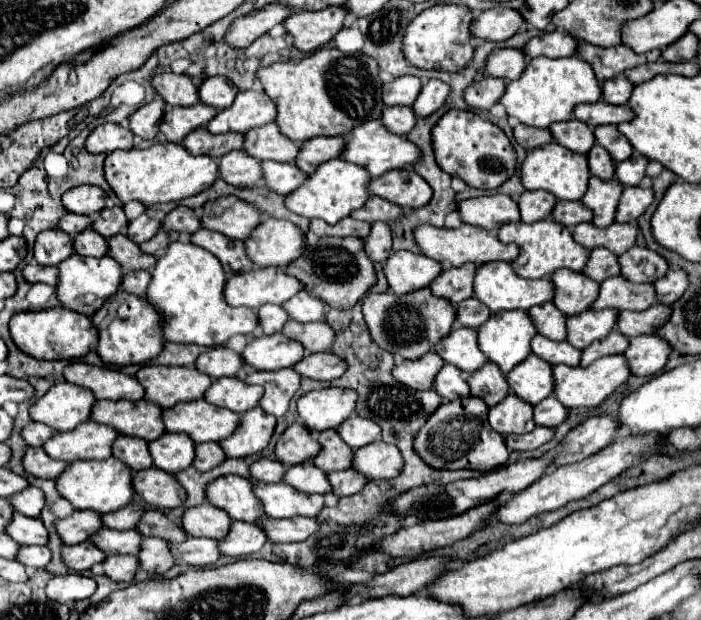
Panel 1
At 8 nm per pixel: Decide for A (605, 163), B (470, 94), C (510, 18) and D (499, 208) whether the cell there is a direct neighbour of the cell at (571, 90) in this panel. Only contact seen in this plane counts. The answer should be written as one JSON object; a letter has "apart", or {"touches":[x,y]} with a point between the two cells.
{"A":"apart","B":{"touches":[503,92]},"C":"apart","D":"apart"}

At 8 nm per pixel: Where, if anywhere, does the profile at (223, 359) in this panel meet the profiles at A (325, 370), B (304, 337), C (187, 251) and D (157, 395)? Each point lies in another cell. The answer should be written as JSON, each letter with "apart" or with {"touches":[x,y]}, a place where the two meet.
{"A":"apart","B":"apart","C":{"touches":[215,346]},"D":{"touches":[203,372]}}

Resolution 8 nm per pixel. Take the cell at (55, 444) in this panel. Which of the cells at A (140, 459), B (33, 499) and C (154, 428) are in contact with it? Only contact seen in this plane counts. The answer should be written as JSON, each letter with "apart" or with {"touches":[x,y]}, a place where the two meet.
{"A":{"touches":[111,445]},"B":"apart","C":{"touches":[105,425]}}

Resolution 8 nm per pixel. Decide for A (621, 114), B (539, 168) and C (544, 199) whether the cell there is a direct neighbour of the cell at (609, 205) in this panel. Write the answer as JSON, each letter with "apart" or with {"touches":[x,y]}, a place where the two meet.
{"A":"apart","B":{"touches":[586,189]},"C":"apart"}

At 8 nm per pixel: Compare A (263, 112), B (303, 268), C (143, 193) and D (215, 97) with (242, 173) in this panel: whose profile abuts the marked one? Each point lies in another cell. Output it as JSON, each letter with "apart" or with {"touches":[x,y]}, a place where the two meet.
{"A":"apart","B":"apart","C":{"touches":[217,168]},"D":"apart"}

